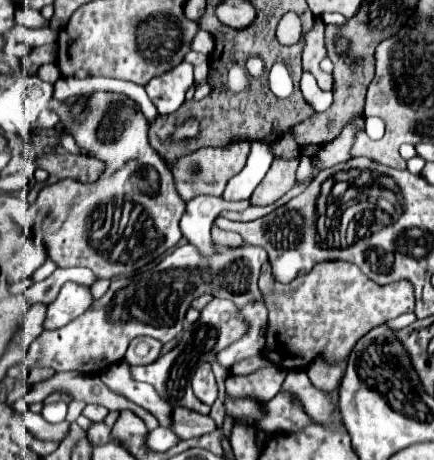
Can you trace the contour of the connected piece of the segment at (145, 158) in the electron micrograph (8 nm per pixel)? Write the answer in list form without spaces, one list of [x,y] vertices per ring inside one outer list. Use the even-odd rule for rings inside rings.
[[[97,92],[87,102],[89,114],[81,122],[77,122],[69,114],[71,106],[67,106],[65,102],[51,100],[49,108],[61,116],[61,120],[65,122],[65,128],[71,130],[75,142],[81,148],[95,154],[97,158],[101,158],[107,164],[107,170],[93,184],[83,184],[66,178],[55,184],[43,186],[37,196],[37,202],[35,202],[41,218],[33,224],[33,232],[39,238],[39,242],[45,246],[47,258],[53,260],[59,268],[85,266],[85,268],[93,270],[97,278],[113,280],[119,276],[133,276],[135,270],[151,264],[153,260],[157,260],[159,256],[163,256],[165,252],[175,248],[181,240],[179,220],[181,220],[185,202],[175,192],[173,176],[171,176],[165,160],[149,146],[149,140],[147,140],[149,122],[141,114],[139,106],[123,94]],[[115,200],[131,202],[133,206],[139,206],[139,208],[105,208],[109,202],[115,202]]]

